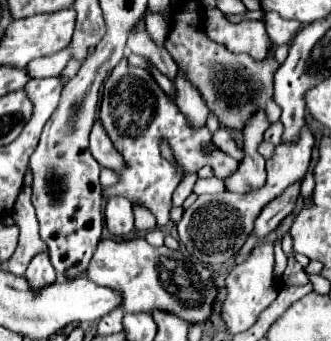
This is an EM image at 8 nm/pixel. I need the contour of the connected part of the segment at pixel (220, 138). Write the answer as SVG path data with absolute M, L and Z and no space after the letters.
M219 128L215 134L213 134L213 140L215 140L215 144L217 146L221 146L221 150L225 150L227 154L231 154L233 158L237 158L237 160L243 160L243 150L241 148L237 148L237 146L233 146L233 138L231 138L231 132L229 130L225 130L225 128Z

